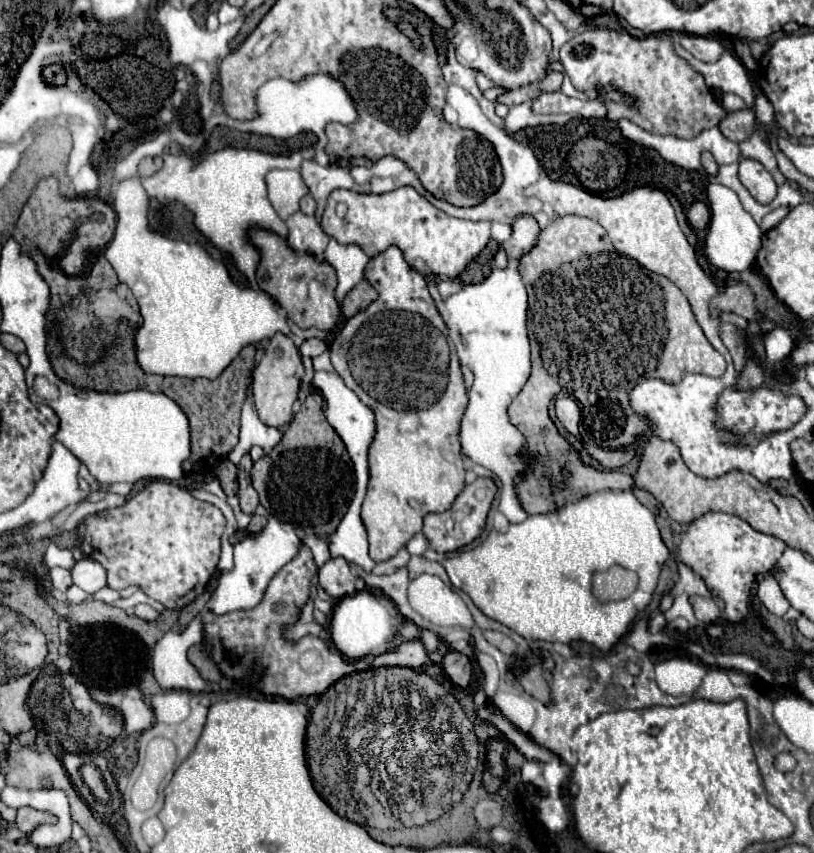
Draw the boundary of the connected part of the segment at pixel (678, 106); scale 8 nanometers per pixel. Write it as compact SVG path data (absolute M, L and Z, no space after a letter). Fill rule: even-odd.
M607 28L587 30L571 38L561 48L561 62L565 66L565 74L579 92L585 92L591 100L601 100L607 106L609 120L627 118L655 134L693 138L701 130L717 126L725 116L725 110L715 102L713 94L705 86L703 76L691 70L685 60L675 56L667 36L633 38L627 32ZM603 86L617 88L625 96L633 98L633 104L605 98L601 92Z

